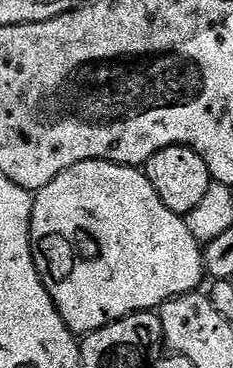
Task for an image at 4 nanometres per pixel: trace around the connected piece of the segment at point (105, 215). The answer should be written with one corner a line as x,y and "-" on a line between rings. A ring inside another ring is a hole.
83,161
74,163
58,179
46,183
46,187
35,190
32,202
32,254
34,255
34,267
50,295
54,299
54,307
62,315
66,327
77,335
87,335
114,323
123,317
129,317
131,313
146,313
159,310
160,306
170,299
181,297
187,293
197,292
201,288
200,280
205,280
204,251
202,243
190,235
190,227
187,220
181,214
170,211
162,199
158,199
158,191
150,187
150,179
139,168
130,165
115,165
112,161

